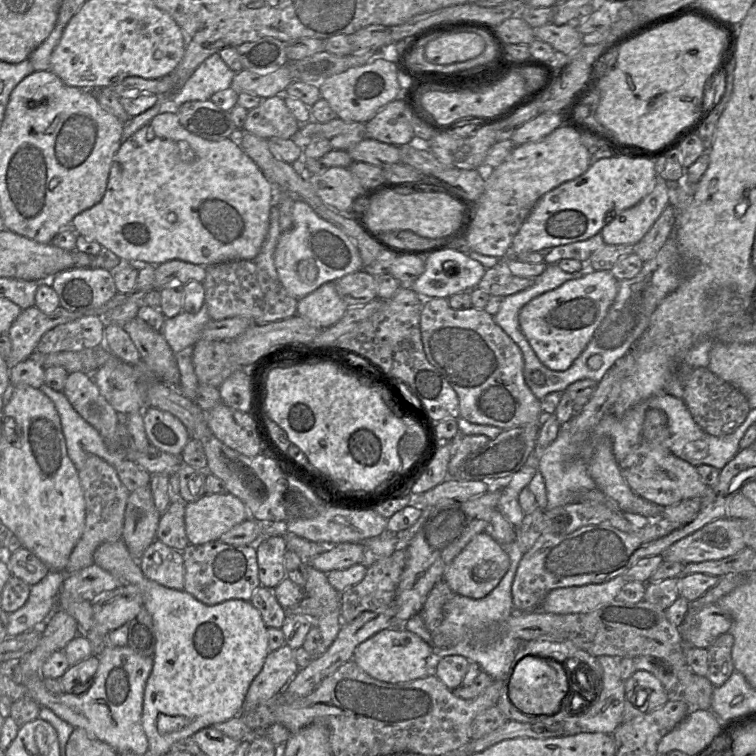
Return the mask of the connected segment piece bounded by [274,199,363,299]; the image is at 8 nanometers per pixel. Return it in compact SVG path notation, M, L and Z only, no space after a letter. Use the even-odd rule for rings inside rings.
M294 199L292 228L281 233L279 237L274 252L274 265L278 282L298 299L327 282L335 282L343 276L363 269L363 262L354 242L339 228L318 216L301 199Z

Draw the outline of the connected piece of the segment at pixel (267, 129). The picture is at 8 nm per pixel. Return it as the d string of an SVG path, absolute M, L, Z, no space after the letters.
M276 95L263 99L257 107L249 110L243 125L243 129L241 130L245 130L259 138L266 140L272 137L292 139L301 125L302 124L300 124L294 118L290 110L286 107L283 95Z

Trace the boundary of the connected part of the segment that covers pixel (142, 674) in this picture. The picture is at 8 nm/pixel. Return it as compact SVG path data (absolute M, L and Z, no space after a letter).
M107 645L96 653L99 666L90 685L85 689L62 694L52 693L45 687L42 674L25 681L24 686L41 707L51 709L74 728L85 729L118 753L129 751L143 755L149 751L149 742L142 724L144 690L154 658L140 655L128 645Z

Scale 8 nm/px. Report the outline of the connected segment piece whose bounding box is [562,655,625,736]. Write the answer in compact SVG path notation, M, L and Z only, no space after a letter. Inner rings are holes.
M608 655L598 656L598 662L602 668L602 690L599 698L592 701L574 693L573 701L570 695L571 715L568 716L562 726L562 736L570 736L581 732L601 732L613 734L615 729L622 724L622 716L625 703L624 680L620 677L619 660L621 657Z

